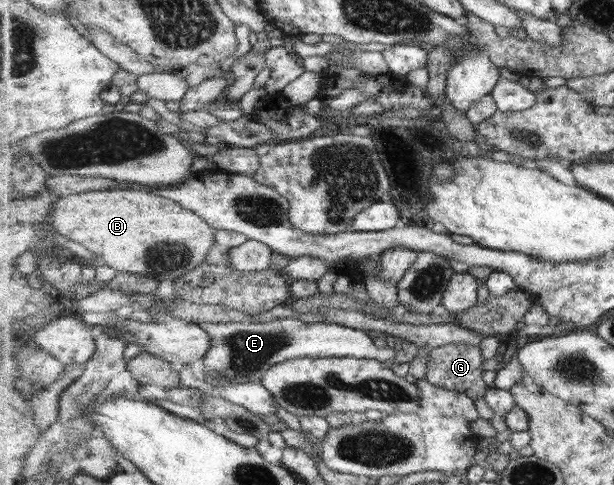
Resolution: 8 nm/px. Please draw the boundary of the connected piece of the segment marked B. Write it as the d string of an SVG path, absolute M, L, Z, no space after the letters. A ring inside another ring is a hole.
M146 188L88 191L59 198L51 211L50 226L65 238L81 244L89 252L93 251L99 263L117 269L118 273L135 273L157 280L175 281L197 269L203 261L207 261L207 254L218 238L199 214Z

